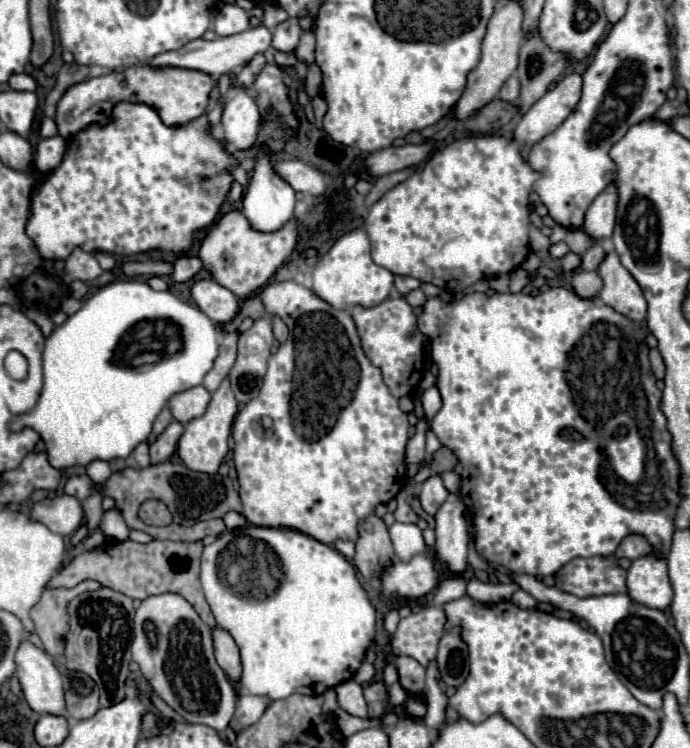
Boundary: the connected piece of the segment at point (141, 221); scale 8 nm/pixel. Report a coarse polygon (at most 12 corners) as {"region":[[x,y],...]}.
{"region":[[120,102],[34,188],[46,260],[184,254],[238,162]]}

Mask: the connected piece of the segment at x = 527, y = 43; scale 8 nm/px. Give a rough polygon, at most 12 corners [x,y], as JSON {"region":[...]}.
{"region":[[540,36],[520,48],[518,116],[566,72]]}

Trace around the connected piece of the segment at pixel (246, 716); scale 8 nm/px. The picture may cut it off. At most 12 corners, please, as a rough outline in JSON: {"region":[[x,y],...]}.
{"region":[[246,694],[238,700],[230,726],[238,732],[254,724],[272,704]]}

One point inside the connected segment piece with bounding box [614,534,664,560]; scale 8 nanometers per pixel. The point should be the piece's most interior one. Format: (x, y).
(632, 547)

